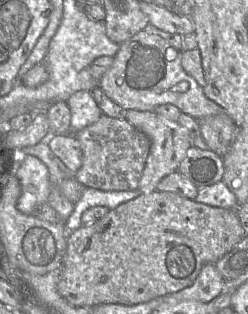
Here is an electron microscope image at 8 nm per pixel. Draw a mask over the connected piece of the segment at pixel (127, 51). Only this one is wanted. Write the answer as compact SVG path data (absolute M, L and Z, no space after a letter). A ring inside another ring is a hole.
M145 29L137 32L119 45L113 64L101 77L99 86L107 97L125 110L154 111L159 105L173 104L182 113L197 120L225 112L207 98L203 87L184 71L181 65L183 51L178 50L174 60L167 60L165 52L170 46L159 34ZM181 81L189 83L185 92L175 91L175 86Z

